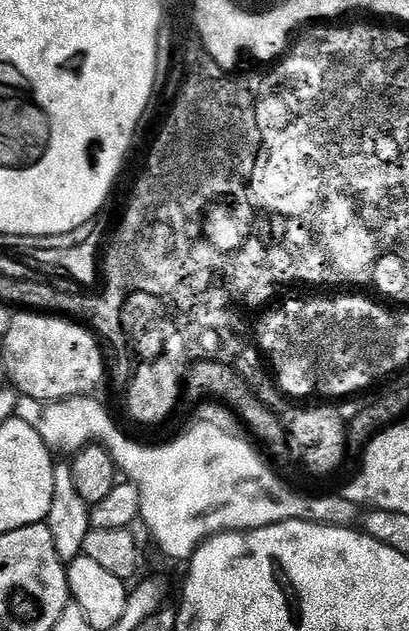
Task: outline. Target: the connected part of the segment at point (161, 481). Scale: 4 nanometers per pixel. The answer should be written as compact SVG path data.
M195 423L192 426L188 433L181 434L176 441L171 441L168 445L124 443L121 447L107 449L115 460L116 470L131 468L126 480L135 485L139 492L139 516L142 524L145 523L151 528L151 537L159 544L159 549L165 556L187 563L190 562L196 547L219 533L260 529L282 521L316 521L318 525L340 527L351 527L356 524L355 516L358 513L358 517L360 516L360 506L349 503L349 499L341 495L311 497L306 501L303 497L283 493L283 485L279 482L278 475L259 458L260 450L246 436L229 434L209 425Z

